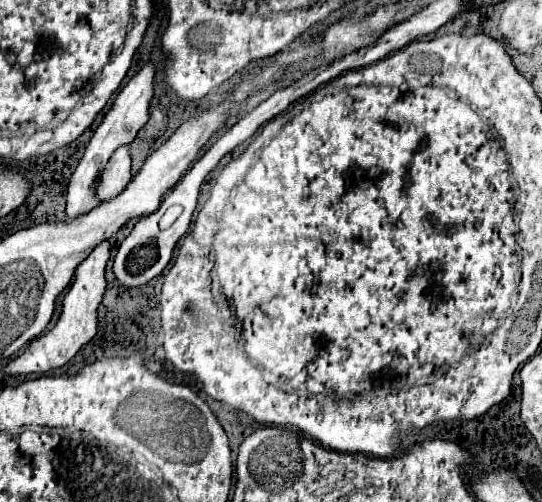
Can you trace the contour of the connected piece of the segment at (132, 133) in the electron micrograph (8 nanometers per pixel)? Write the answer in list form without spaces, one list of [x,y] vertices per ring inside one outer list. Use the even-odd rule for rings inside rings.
[[[148,62],[124,88],[122,92],[116,96],[112,110],[104,116],[102,124],[96,128],[80,164],[76,166],[70,184],[68,184],[68,200],[66,200],[66,216],[68,218],[76,218],[92,208],[96,208],[100,204],[100,200],[96,198],[96,186],[98,186],[98,174],[102,174],[106,162],[110,160],[110,156],[114,154],[116,148],[132,144],[132,140],[136,138],[138,130],[148,122],[148,108],[150,108],[150,100],[154,96],[154,76],[156,76],[156,66],[152,62]]]

